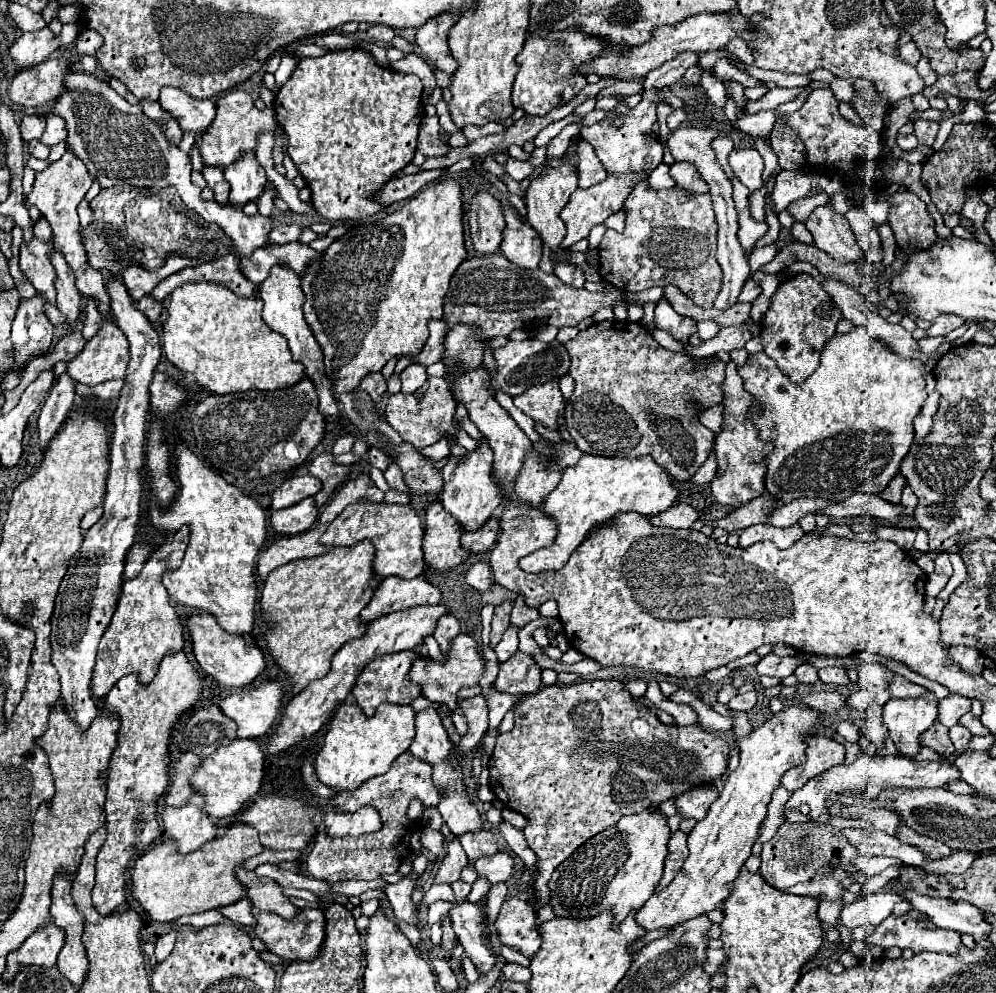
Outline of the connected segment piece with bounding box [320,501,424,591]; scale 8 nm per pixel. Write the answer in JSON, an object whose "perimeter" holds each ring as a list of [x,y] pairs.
{"perimeter":[[[360,501],[346,507],[346,511],[320,537],[320,543],[326,547],[326,551],[330,551],[334,547],[354,547],[356,543],[368,539],[376,549],[372,561],[374,577],[370,581],[370,589],[376,591],[378,585],[390,575],[402,579],[414,579],[424,571],[422,537],[424,537],[424,525],[410,505],[384,505],[384,503]]]}

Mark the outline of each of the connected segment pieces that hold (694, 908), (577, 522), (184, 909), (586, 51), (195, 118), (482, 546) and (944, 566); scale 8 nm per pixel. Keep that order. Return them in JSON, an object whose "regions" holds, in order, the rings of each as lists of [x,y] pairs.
{"regions":[[[[792,705],[782,709],[780,713],[776,713],[772,719],[768,719],[760,729],[752,731],[750,737],[746,739],[736,739],[738,747],[740,747],[740,765],[736,771],[730,773],[728,781],[724,783],[724,789],[720,791],[718,799],[710,805],[706,817],[702,821],[696,823],[696,827],[690,831],[688,835],[688,849],[690,855],[684,861],[682,871],[672,879],[672,883],[658,895],[650,897],[650,901],[646,901],[646,905],[636,913],[636,923],[644,929],[644,931],[652,931],[652,929],[674,929],[676,925],[688,921],[688,919],[696,919],[700,915],[706,915],[708,911],[716,909],[728,895],[730,889],[728,885],[738,877],[740,867],[746,863],[746,859],[752,855],[752,845],[760,833],[760,823],[766,817],[768,811],[768,803],[772,797],[772,791],[780,785],[780,777],[794,765],[800,765],[806,757],[806,737],[808,733],[812,733],[818,725],[820,725],[820,713],[810,709],[808,705]]],[[[582,455],[576,467],[566,467],[562,471],[562,479],[558,487],[546,497],[542,509],[544,513],[556,521],[558,533],[554,543],[538,549],[536,553],[524,557],[520,567],[526,573],[542,573],[552,569],[562,569],[572,555],[572,551],[586,541],[594,529],[606,525],[620,513],[636,511],[644,517],[658,515],[672,507],[676,499],[676,491],[672,487],[672,479],[668,473],[652,461],[652,457],[640,459],[618,459],[618,457],[594,457]]],[[[246,825],[228,827],[222,837],[208,841],[198,851],[188,855],[176,853],[174,843],[164,841],[138,857],[130,867],[132,899],[136,899],[156,923],[168,923],[182,915],[232,905],[246,895],[242,893],[242,885],[238,885],[234,879],[234,869],[248,857],[254,857],[262,851],[264,849],[258,845],[258,839],[250,837],[250,827]]],[[[550,33],[550,37],[528,37],[524,49],[516,57],[518,73],[512,89],[512,103],[516,109],[526,111],[528,115],[546,115],[548,111],[566,105],[586,87],[586,77],[574,73],[574,65],[592,61],[606,47],[598,37],[586,37],[584,33]]],[[[164,87],[158,103],[178,121],[182,131],[194,131],[200,135],[210,127],[210,121],[214,121],[214,103],[210,99],[194,99],[176,87]]],[[[492,515],[484,527],[476,529],[476,531],[464,531],[462,537],[460,537],[460,543],[464,549],[470,549],[474,553],[482,553],[482,551],[488,551],[490,547],[494,547],[494,541],[496,541],[496,535],[498,535],[498,515]]],[[[940,553],[934,563],[936,563],[936,571],[934,573],[946,575],[946,577],[952,575],[952,565],[950,565],[950,559],[948,559],[948,553]]]]}

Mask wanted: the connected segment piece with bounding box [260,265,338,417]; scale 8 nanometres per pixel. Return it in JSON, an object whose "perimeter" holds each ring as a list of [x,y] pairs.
{"perimeter":[[[274,265],[266,277],[266,281],[260,285],[260,295],[264,301],[264,309],[262,309],[262,319],[266,321],[266,325],[270,329],[274,329],[276,333],[280,333],[282,337],[288,339],[290,351],[294,355],[294,361],[302,363],[306,367],[306,375],[314,381],[316,389],[318,389],[318,397],[320,397],[320,405],[318,411],[326,417],[330,415],[338,415],[338,401],[332,397],[330,393],[330,381],[324,373],[324,361],[322,361],[322,351],[318,349],[318,343],[314,341],[314,335],[310,333],[306,321],[304,321],[304,293],[298,285],[298,275],[294,273],[292,267],[286,265]]]}

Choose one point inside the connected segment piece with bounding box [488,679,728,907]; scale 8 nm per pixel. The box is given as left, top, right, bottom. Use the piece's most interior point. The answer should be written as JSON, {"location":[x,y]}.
{"location":[574,763]}

